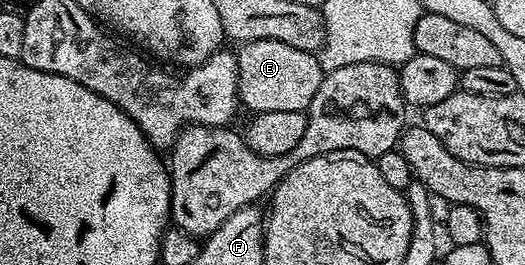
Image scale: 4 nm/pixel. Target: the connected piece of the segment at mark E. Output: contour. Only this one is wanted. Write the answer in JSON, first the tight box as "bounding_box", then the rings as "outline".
{"bounding_box":[236,40,326,114],"outline":[[[278,40],[245,42],[239,47],[236,59],[241,103],[258,114],[307,111],[326,73],[313,51],[290,48],[290,44],[282,44]]]}

